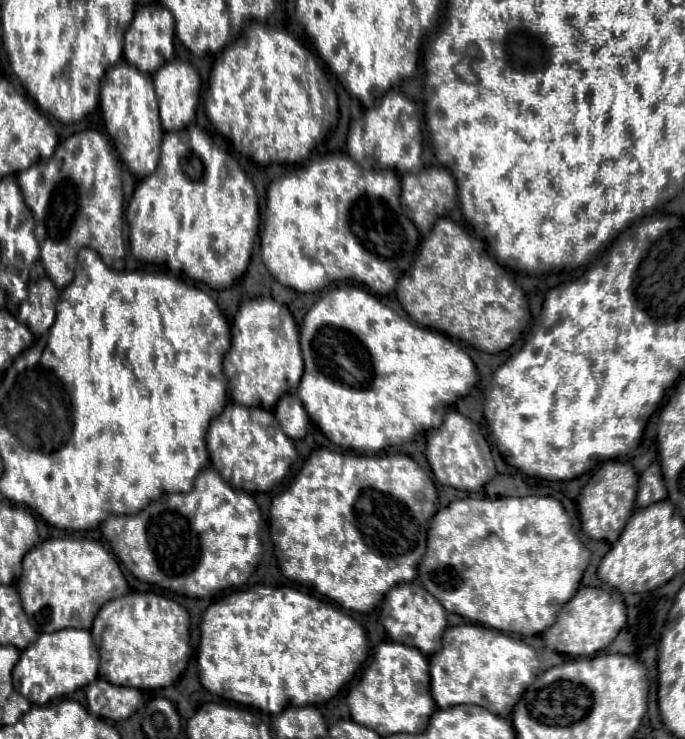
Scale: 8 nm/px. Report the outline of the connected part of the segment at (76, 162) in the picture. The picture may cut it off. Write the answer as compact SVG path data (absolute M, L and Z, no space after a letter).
M96 130L72 134L59 143L48 162L18 172L18 186L36 220L36 238L42 248L44 270L58 290L72 282L80 248L96 250L106 266L124 270L121 167L105 135Z

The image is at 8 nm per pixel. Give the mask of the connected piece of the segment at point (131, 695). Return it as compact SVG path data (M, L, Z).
M98 678L86 686L86 698L92 714L106 720L126 720L136 712L142 692L138 688L114 686L104 678Z

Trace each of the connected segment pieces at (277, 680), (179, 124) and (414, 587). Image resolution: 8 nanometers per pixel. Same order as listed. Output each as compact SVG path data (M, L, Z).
M258 584L258 586L249 587L246 590L236 590L206 608L206 612L202 616L200 630L202 630L202 638L200 638L198 647L198 670L202 686L208 692L218 694L226 700L232 700L232 702L238 702L244 706L254 706L254 708L258 708L262 712L270 712L270 714L280 714L288 706L320 706L324 702L328 702L330 698L336 696L336 692L340 692L350 682L352 676L359 671L360 666L363 666L369 656L367 634L352 616L340 612L338 606L334 606L326 600L320 600L313 594L306 594L288 586L272 587Z
M178 60L166 62L166 66L154 74L154 88L166 132L184 130L194 122L200 98L200 76L192 64Z
M410 582L394 586L384 598L382 616L384 616L384 628L392 640L402 642L406 646L414 646L424 656L432 656L442 648L442 634L448 626L446 610L426 588L422 588L422 584Z

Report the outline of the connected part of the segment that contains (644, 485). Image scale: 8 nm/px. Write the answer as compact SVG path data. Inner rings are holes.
M658 462L650 464L642 474L640 474L640 486L638 486L638 506L650 506L654 502L660 502L666 498L666 486L662 478L662 470Z

